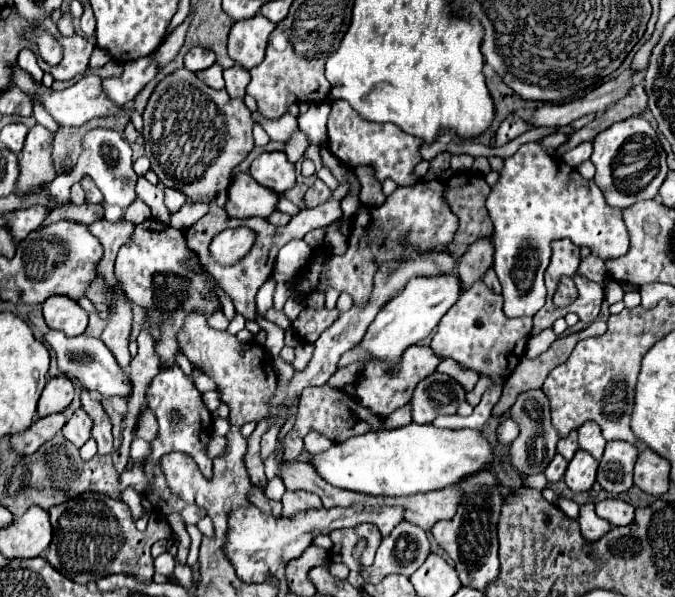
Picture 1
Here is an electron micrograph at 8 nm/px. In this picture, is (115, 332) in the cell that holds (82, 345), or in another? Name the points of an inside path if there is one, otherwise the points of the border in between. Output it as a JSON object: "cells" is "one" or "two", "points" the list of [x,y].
{"cells":"two","points":[[100,338],[103,341],[103,344],[107,346],[107,348],[114,354],[115,360],[118,362],[120,369],[127,372]]}

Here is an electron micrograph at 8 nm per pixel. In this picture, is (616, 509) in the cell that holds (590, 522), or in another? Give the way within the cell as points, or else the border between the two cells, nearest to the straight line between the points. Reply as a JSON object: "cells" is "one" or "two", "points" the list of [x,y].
{"cells":"two","points":[[594,503],[597,516],[600,516],[601,518],[608,520],[611,523],[612,527]]}

